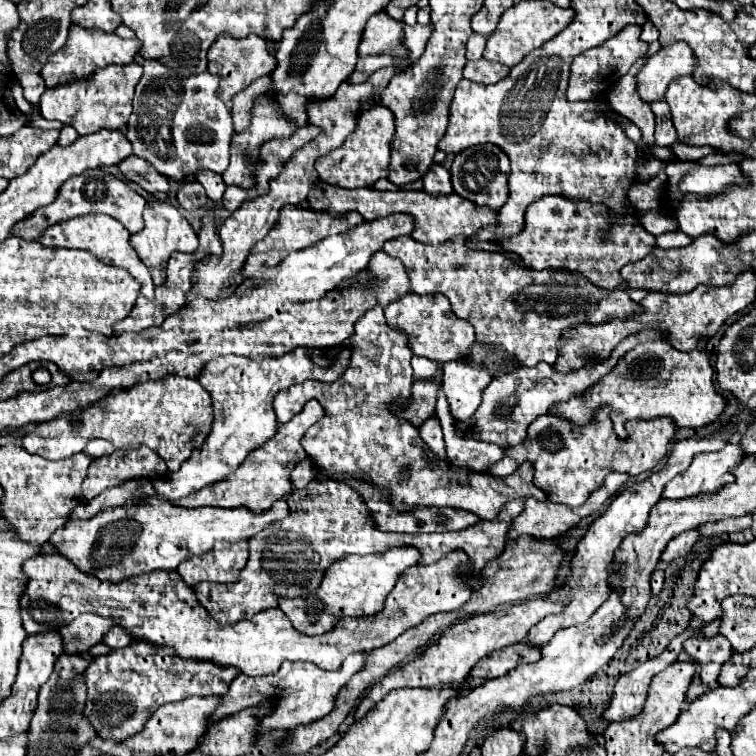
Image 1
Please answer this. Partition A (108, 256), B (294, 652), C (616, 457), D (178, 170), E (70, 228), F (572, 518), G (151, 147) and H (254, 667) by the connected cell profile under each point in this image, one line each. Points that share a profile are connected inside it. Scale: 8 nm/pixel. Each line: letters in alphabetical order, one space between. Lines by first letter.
A E
B H
C
D G
F

